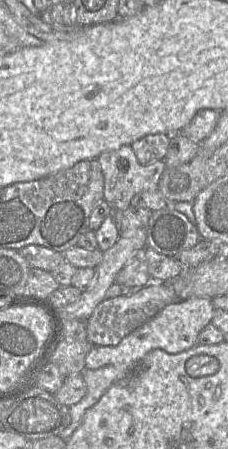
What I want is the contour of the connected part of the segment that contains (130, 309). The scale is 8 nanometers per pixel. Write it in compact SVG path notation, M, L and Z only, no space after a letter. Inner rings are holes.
M150 282L140 291L104 299L87 319L87 340L94 346L116 346L134 330L154 318L164 307L179 302L170 282Z

